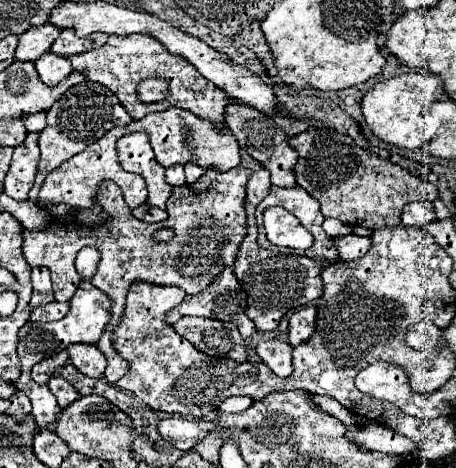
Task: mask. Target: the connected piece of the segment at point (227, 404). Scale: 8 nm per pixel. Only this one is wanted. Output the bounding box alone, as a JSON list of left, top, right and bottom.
[218,397,252,413]

